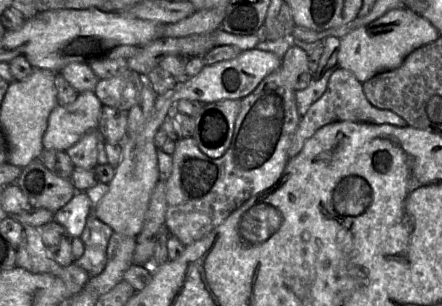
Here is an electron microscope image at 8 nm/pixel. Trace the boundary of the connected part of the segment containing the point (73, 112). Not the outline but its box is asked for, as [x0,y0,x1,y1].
[43,91,102,150]

